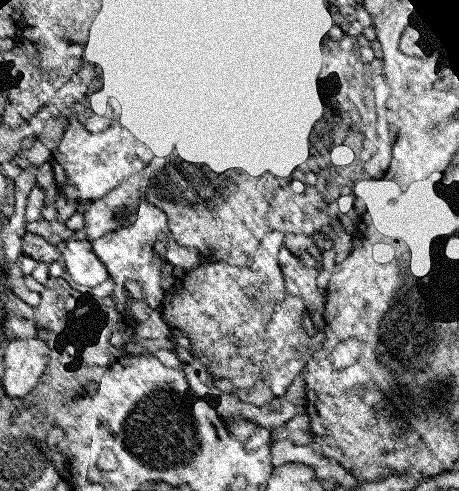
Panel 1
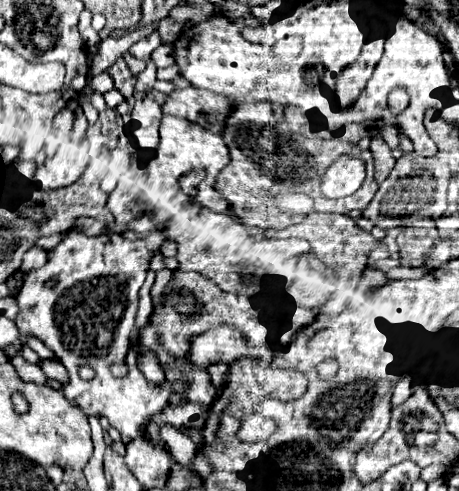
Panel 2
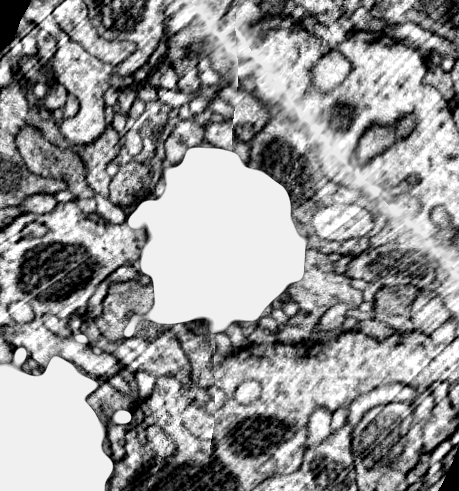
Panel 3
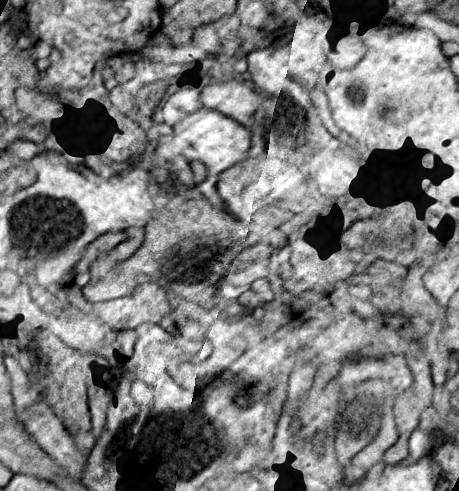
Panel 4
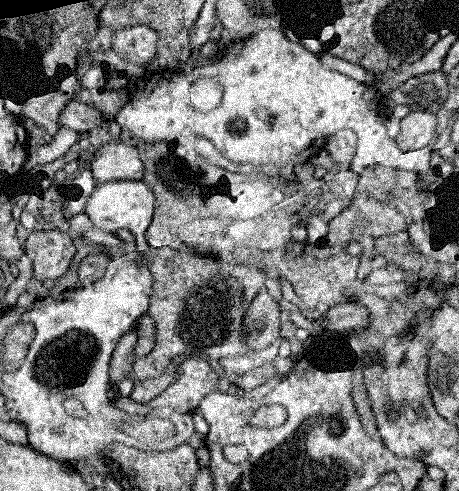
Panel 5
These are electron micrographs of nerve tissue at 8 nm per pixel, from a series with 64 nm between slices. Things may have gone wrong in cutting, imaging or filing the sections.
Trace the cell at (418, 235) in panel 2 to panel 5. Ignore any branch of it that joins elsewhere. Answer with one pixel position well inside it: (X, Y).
(399, 250)

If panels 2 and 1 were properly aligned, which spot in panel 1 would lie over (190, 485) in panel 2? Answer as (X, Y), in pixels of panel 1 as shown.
(339, 476)

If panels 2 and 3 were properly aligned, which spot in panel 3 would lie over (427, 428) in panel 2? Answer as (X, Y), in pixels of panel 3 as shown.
(338, 482)

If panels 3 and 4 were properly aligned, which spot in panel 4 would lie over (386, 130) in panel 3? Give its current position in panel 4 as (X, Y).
(399, 104)

